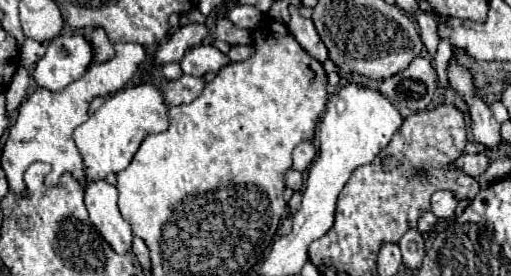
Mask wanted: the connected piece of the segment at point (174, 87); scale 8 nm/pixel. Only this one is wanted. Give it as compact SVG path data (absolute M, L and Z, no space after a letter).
M183 75L177 81L169 81L165 89L165 101L167 105L181 105L181 103L191 103L195 97L199 97L205 89L205 79L203 77L191 77Z

